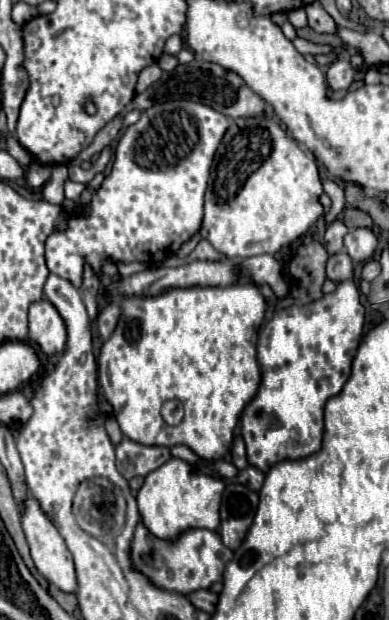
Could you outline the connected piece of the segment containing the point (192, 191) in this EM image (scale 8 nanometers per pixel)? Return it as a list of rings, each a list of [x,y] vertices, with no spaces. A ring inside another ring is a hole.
[[[170,101],[146,109],[140,115],[140,121],[122,133],[116,147],[112,173],[104,179],[102,187],[94,191],[90,217],[70,215],[68,229],[56,231],[46,239],[46,265],[50,273],[68,279],[80,289],[84,261],[88,261],[100,275],[100,265],[108,257],[116,263],[142,261],[146,265],[154,265],[170,255],[176,255],[180,245],[188,241],[202,225],[210,165],[226,129],[228,117],[202,103]]]

